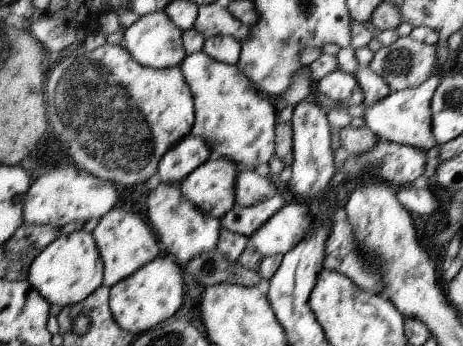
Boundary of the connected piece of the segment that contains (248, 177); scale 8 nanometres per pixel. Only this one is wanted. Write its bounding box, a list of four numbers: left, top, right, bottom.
[234,170,277,208]

